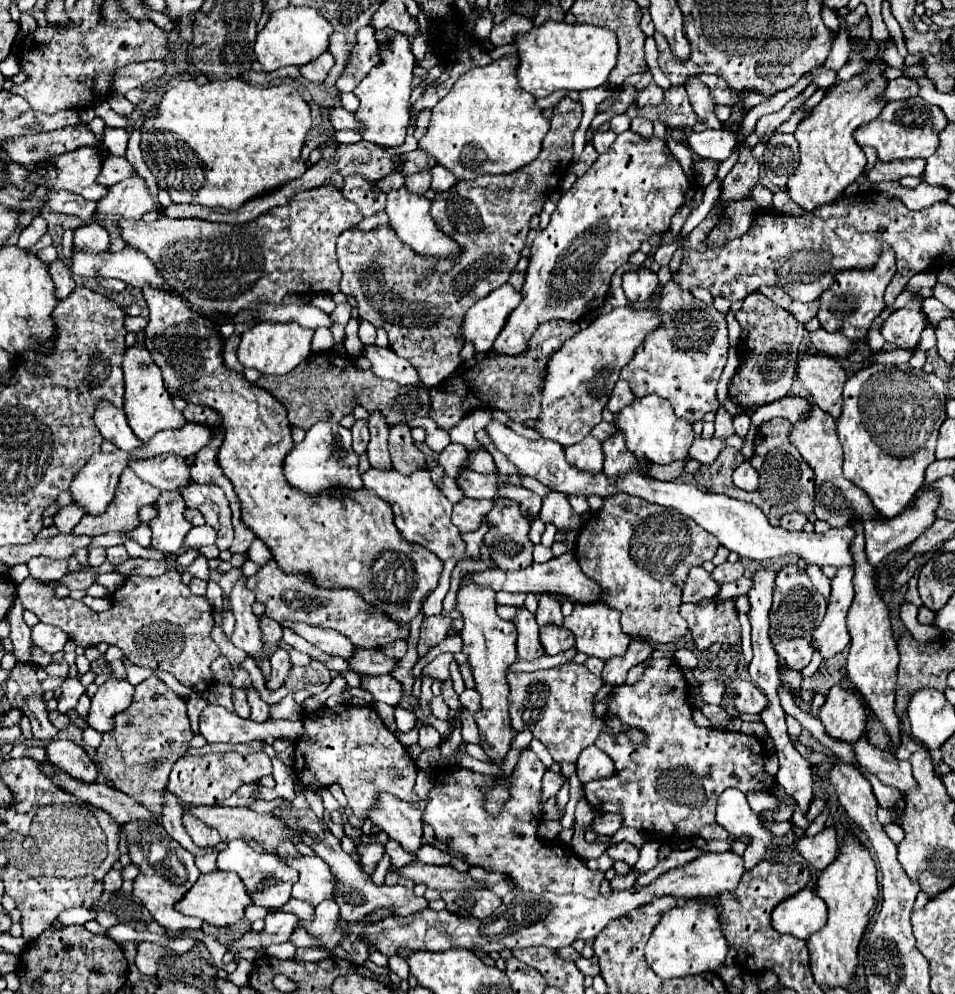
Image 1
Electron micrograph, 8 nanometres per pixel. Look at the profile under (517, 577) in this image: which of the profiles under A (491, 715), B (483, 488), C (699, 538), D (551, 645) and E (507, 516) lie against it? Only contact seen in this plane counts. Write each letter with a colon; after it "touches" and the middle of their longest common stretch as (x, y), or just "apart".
A: touches (481, 585)
B: apart
C: touches (587, 576)
D: apart
E: touches (511, 570)

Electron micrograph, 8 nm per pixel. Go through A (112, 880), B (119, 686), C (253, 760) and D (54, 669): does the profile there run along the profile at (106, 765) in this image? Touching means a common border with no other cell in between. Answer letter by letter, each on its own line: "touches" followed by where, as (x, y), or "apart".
A: apart
B: touches (121, 712)
C: touches (171, 770)
D: apart

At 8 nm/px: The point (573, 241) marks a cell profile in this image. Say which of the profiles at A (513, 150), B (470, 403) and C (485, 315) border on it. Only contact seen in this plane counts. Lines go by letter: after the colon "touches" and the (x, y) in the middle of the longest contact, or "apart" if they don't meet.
A: apart
B: touches (530, 336)
C: touches (507, 318)

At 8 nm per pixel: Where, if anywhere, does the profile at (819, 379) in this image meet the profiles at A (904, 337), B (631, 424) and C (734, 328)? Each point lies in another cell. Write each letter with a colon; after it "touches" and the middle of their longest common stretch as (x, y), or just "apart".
A: apart
B: apart
C: apart

